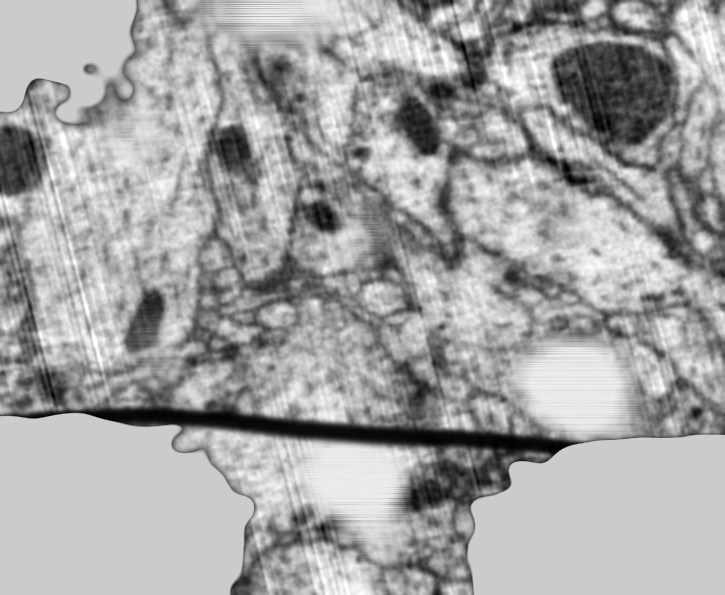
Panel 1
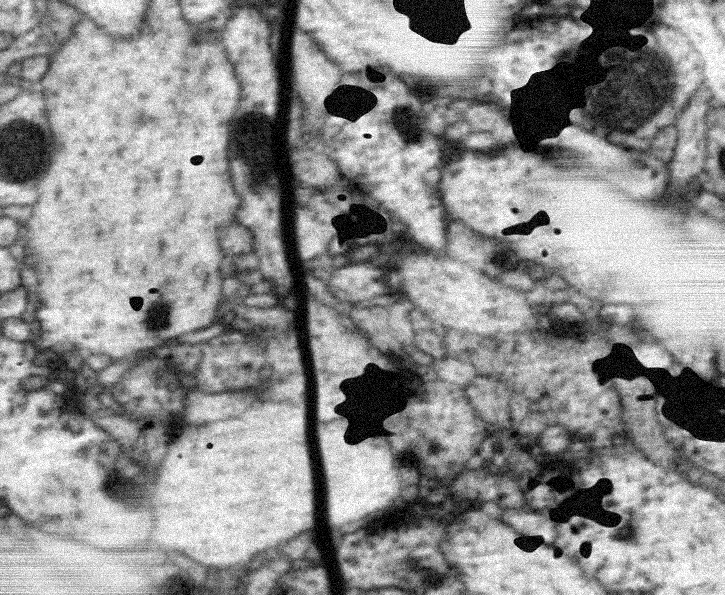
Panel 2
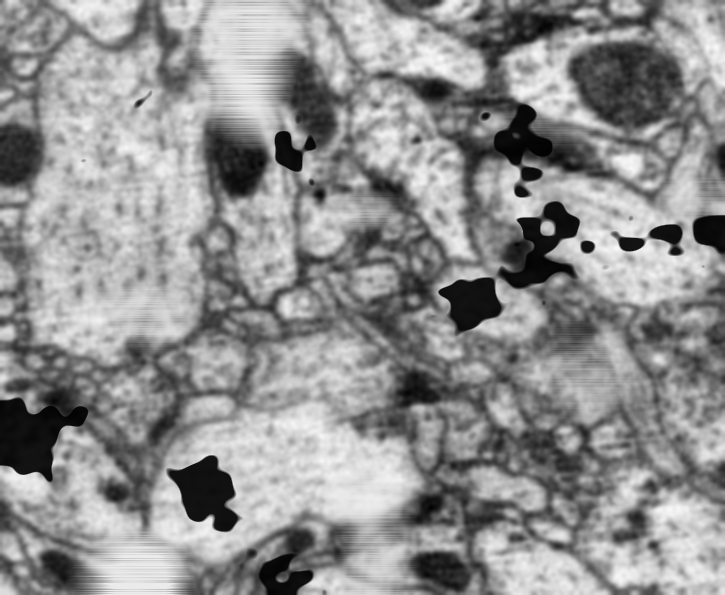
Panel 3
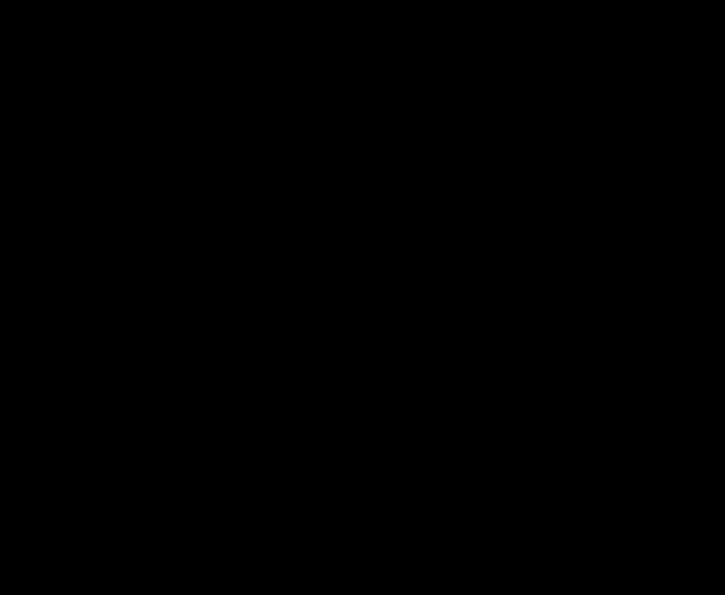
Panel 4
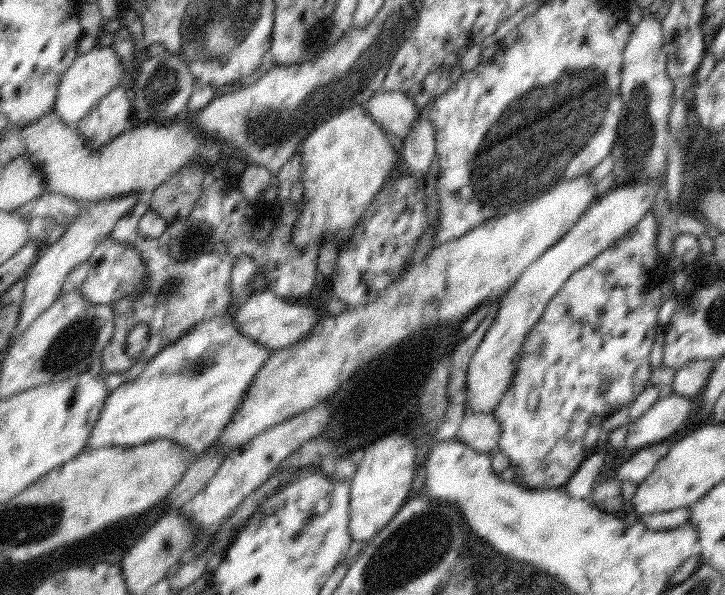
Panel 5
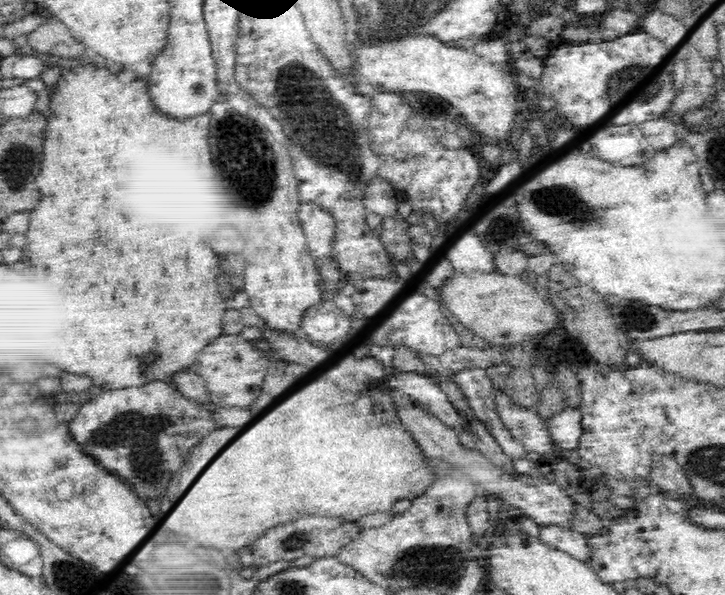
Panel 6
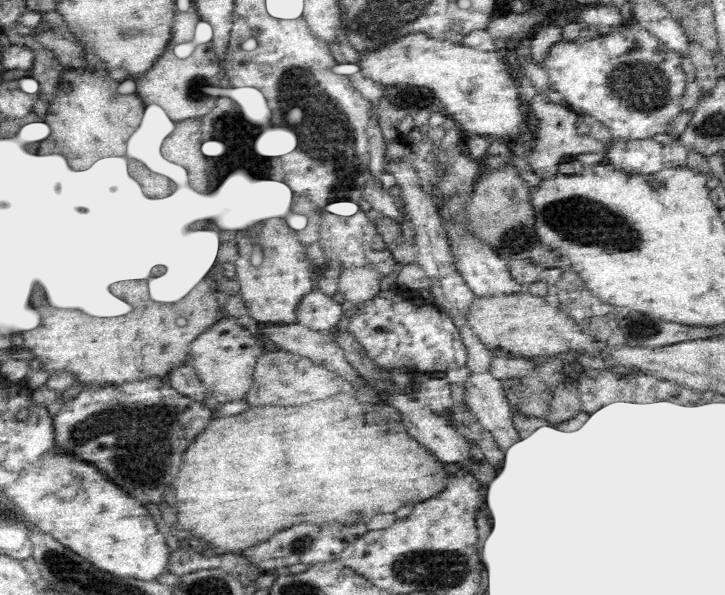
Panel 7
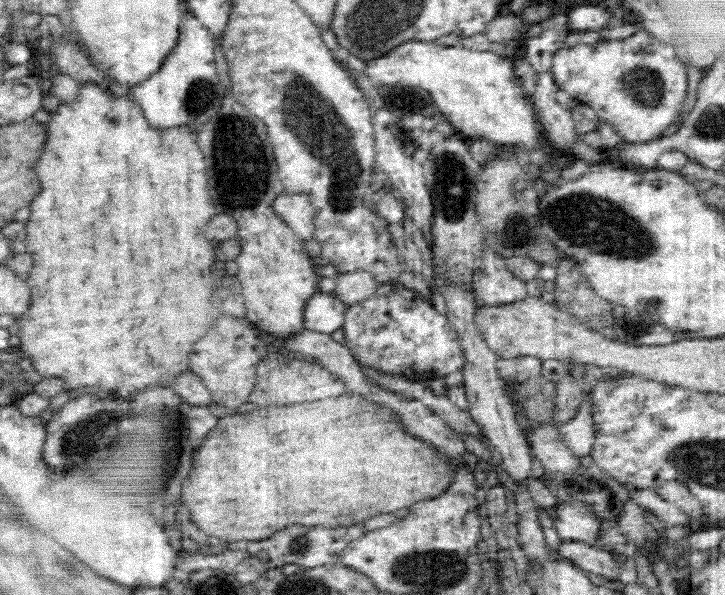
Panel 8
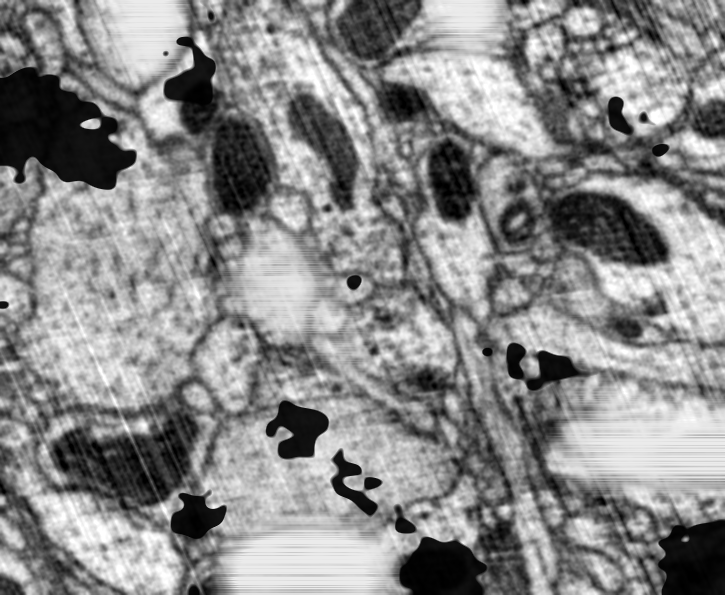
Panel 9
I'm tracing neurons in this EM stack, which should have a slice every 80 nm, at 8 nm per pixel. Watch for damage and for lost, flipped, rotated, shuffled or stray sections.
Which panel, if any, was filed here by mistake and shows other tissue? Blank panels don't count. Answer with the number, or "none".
5

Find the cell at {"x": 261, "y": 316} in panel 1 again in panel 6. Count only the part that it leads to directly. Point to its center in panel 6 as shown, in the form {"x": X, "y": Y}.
{"x": 325, "y": 323}

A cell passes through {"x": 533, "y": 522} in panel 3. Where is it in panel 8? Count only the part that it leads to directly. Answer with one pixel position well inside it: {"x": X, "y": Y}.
{"x": 598, "y": 562}

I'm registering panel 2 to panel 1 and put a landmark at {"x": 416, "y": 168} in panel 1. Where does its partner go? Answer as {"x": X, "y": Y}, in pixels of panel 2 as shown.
{"x": 397, "y": 156}

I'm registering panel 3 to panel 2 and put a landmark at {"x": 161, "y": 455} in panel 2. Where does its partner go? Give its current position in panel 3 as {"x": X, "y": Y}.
{"x": 147, "y": 456}

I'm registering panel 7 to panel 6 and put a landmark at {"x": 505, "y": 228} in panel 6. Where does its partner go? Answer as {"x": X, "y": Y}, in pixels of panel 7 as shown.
{"x": 519, "y": 243}

